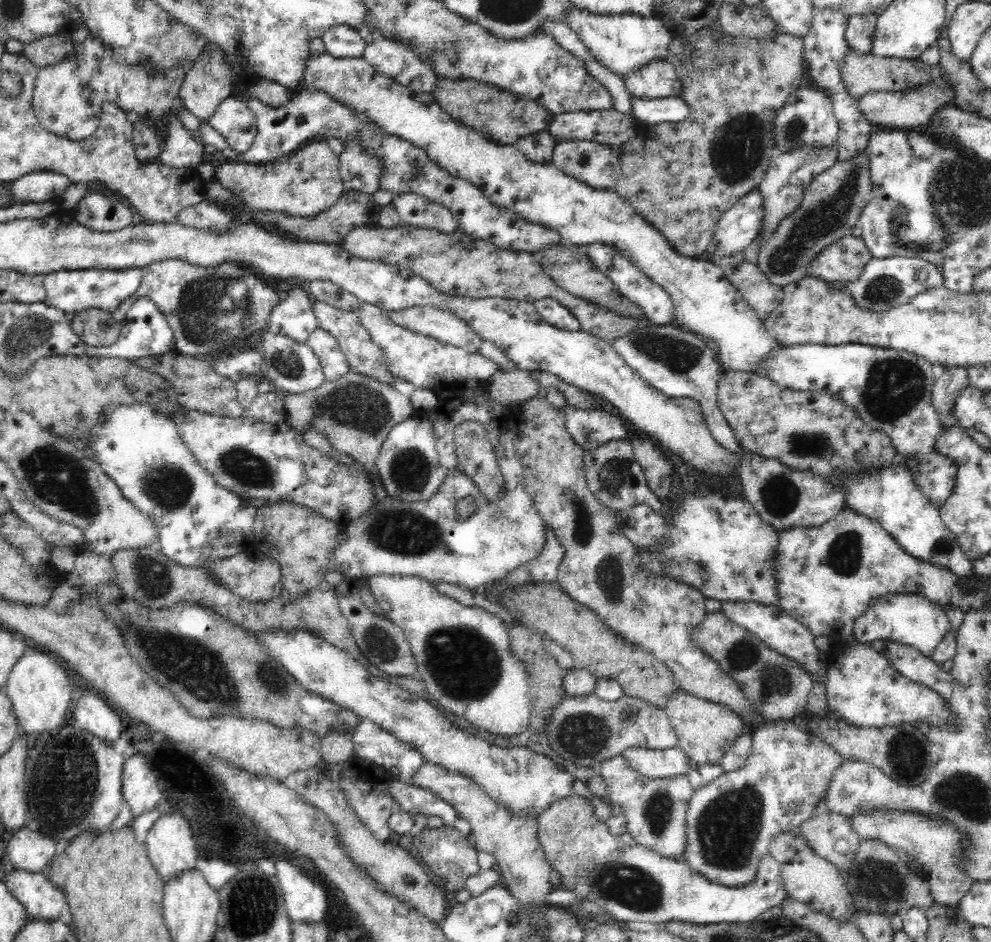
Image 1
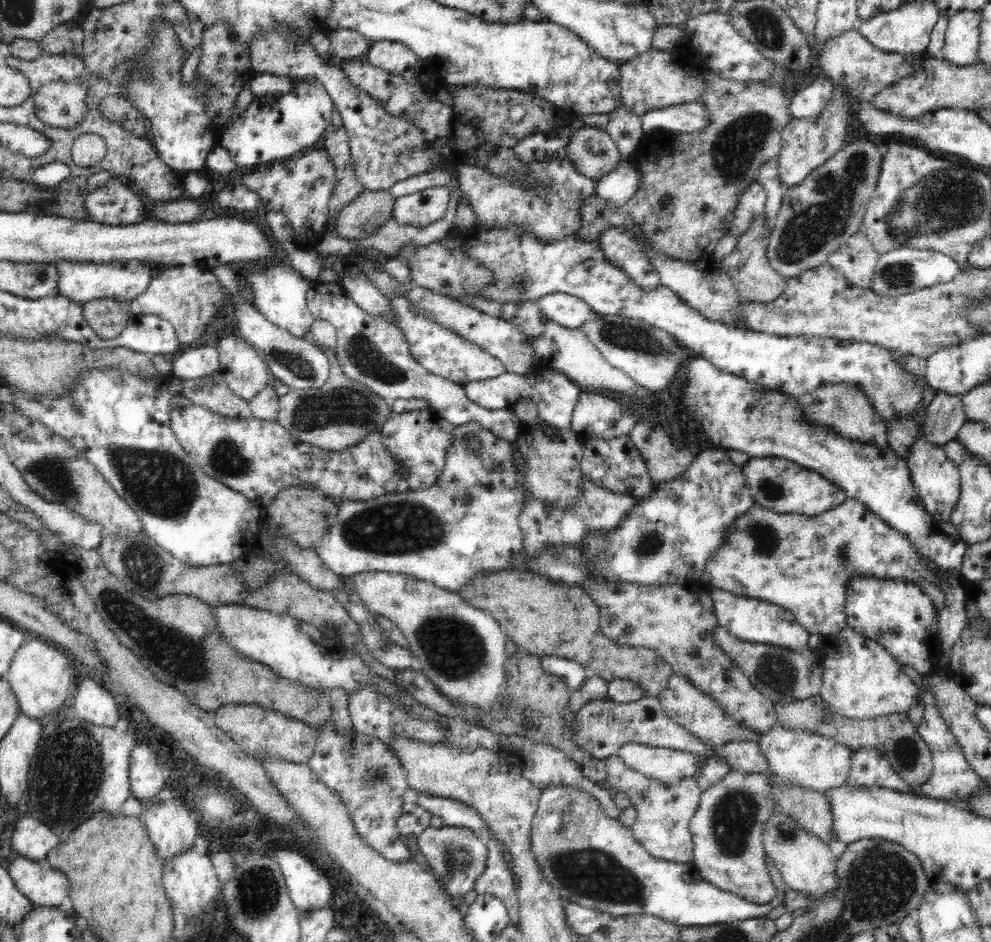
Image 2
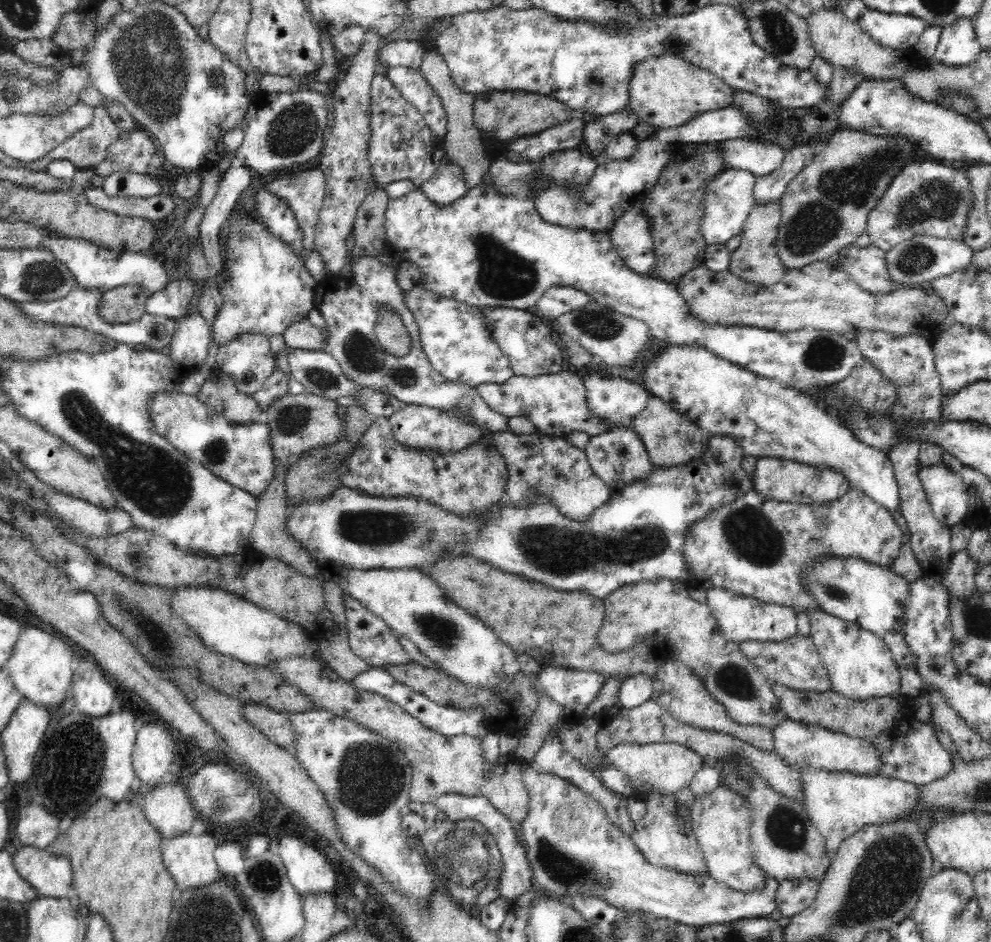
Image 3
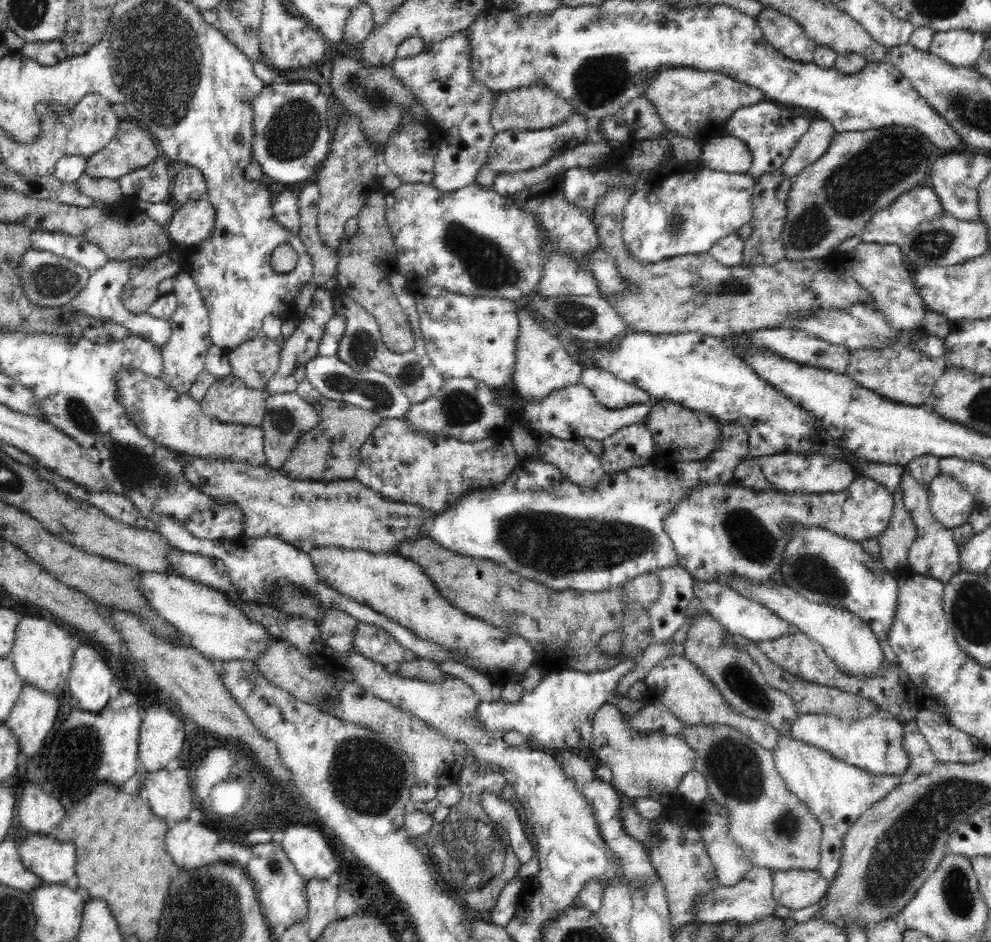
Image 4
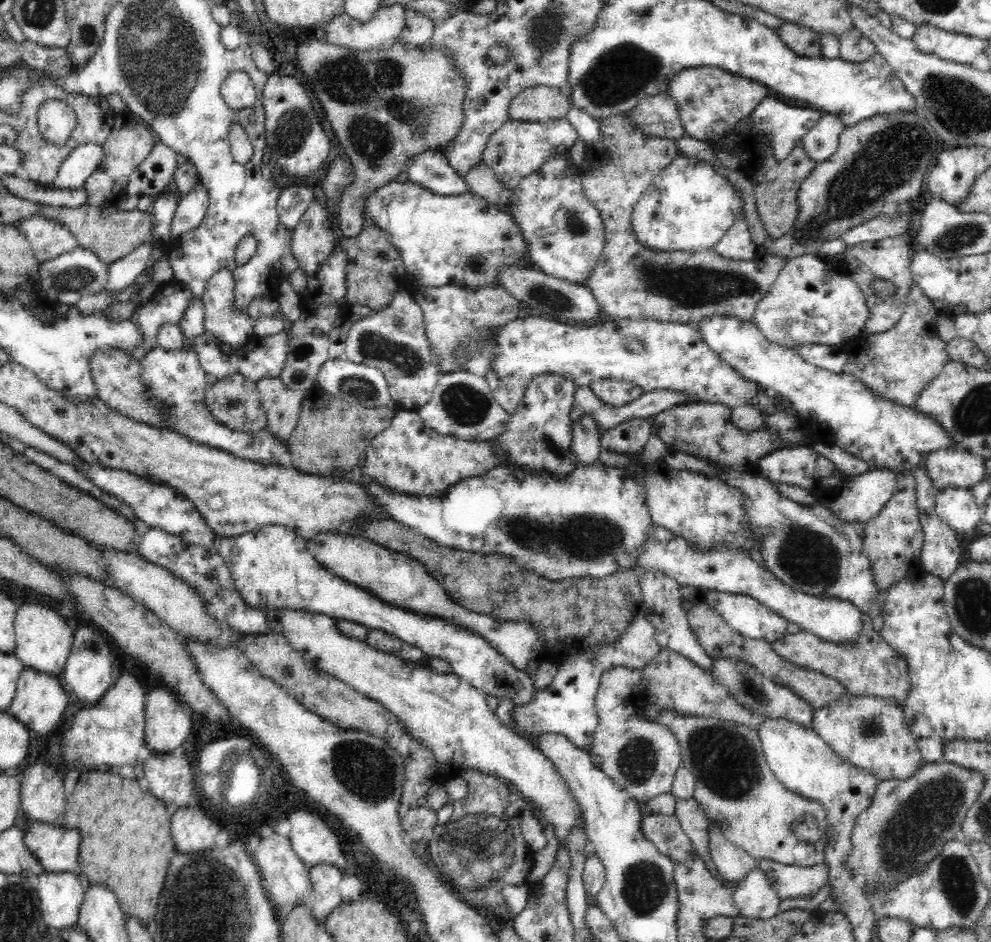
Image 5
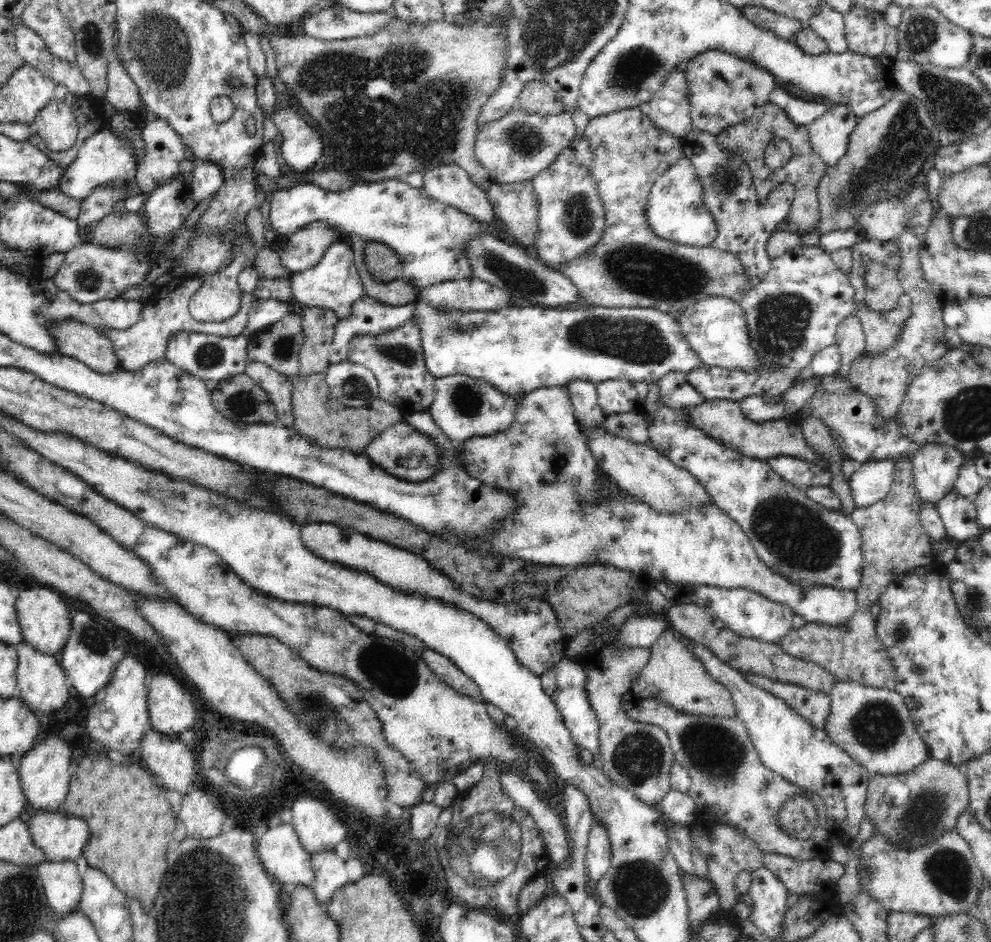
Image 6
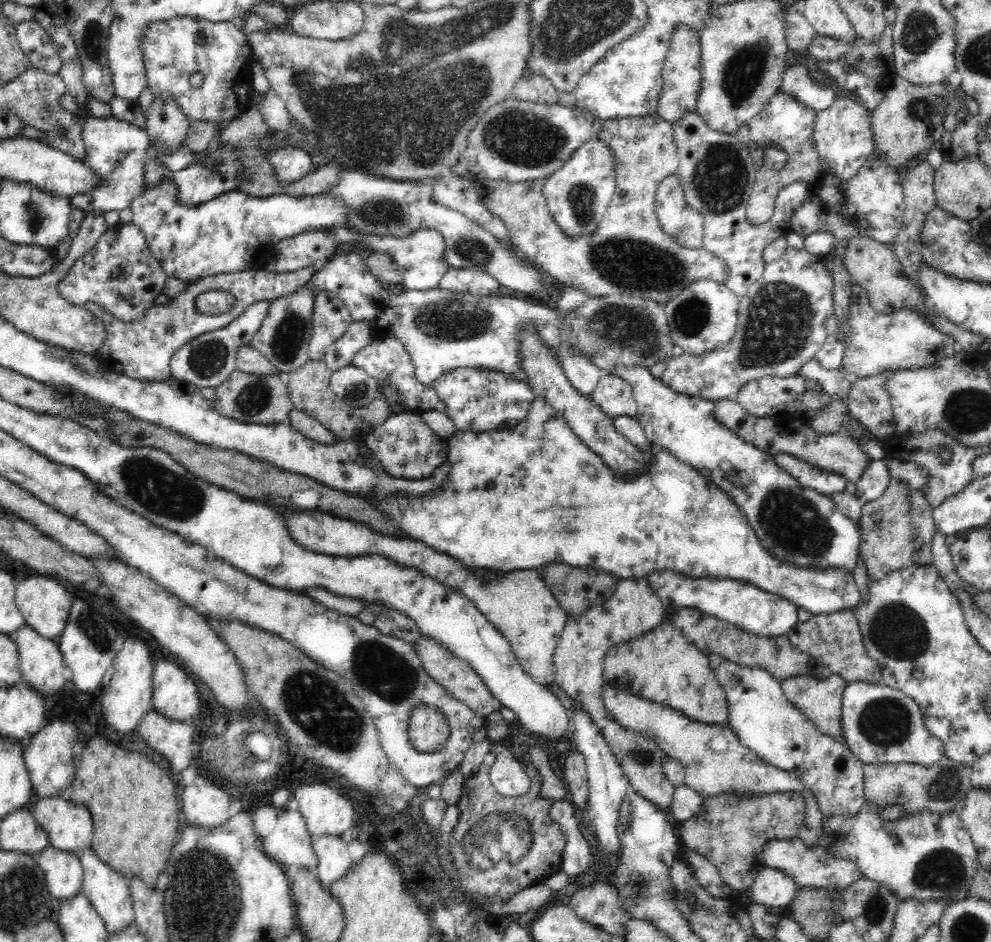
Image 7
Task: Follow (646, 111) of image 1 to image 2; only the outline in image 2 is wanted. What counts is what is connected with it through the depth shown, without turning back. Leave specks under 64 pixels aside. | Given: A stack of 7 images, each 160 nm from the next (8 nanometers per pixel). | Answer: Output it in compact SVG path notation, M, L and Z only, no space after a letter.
M698 101L682 102L666 108L654 108L642 114L640 118L645 133L664 130L698 132L706 126L706 107L702 107Z

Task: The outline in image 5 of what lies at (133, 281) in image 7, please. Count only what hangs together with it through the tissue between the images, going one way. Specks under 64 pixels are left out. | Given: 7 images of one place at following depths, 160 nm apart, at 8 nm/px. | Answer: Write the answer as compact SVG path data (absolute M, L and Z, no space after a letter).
M76 247L70 252L38 262L39 288L48 300L62 305L75 305L85 294L100 293L106 282L108 265L105 265L91 250Z

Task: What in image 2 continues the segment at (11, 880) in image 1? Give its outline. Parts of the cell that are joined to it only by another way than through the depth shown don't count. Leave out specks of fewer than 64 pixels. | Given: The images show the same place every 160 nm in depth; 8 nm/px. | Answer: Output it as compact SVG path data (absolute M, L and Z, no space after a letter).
M13 858L9 876L34 908L58 908L69 892L67 877L45 863Z

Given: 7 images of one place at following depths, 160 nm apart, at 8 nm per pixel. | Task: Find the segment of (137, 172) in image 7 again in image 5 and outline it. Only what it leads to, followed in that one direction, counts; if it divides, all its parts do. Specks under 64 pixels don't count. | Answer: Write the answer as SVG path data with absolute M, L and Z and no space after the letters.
M96 143L78 145L72 152L68 153L64 162L60 164L54 188L76 190L82 188L87 177L92 174L96 164L100 164L102 158L102 147Z

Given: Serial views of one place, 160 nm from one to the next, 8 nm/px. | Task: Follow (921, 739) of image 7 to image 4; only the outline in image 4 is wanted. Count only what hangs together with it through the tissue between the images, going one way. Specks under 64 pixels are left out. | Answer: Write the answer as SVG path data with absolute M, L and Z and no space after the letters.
M880 710L871 717L852 722L836 715L798 715L784 735L830 753L834 759L861 768L872 775L901 776L908 768L908 753L902 747L901 722L888 711Z

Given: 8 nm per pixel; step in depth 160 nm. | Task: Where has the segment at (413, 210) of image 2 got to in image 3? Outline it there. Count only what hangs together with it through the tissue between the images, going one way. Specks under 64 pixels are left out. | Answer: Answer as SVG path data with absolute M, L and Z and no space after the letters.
M446 156L434 176L418 188L422 191L422 196L438 207L448 207L466 193L462 169Z

